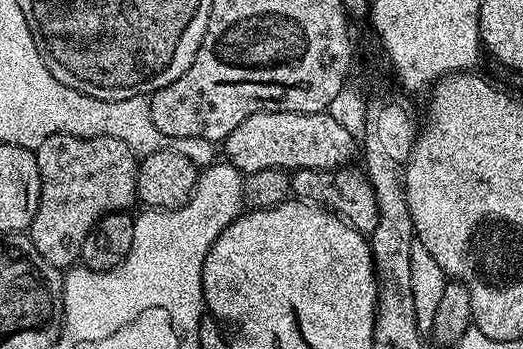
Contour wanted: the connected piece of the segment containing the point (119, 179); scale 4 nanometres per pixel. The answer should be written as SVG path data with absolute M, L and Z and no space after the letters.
M53 135L45 139L37 147L36 154L38 157L38 168L40 169L40 201L36 209L36 217L32 217L32 225L28 228L28 237L32 241L32 245L36 245L36 253L40 253L40 257L44 257L44 261L48 261L48 265L59 269L69 269L79 262L84 241L97 220L112 214L114 211L129 212L131 210L130 206L136 203L138 199L139 160L136 158L135 152L130 151L128 145L124 145L124 141L116 141L116 137L92 137L91 139L85 139L75 135Z

